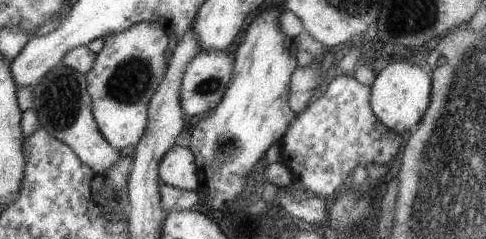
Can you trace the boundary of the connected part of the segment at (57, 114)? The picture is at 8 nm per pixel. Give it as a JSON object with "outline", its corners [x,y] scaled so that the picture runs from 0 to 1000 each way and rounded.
{"outline":[[[126,264],[113,272],[68,368],[70,448],[84,536],[132,594],[195,728],[212,732],[247,669],[247,632],[233,619],[208,561],[195,510],[187,406],[179,377],[177,314]]]}

